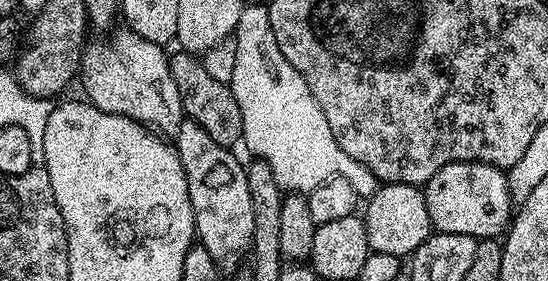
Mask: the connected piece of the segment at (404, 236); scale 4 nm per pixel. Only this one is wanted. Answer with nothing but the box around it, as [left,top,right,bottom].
[362,183,434,256]

